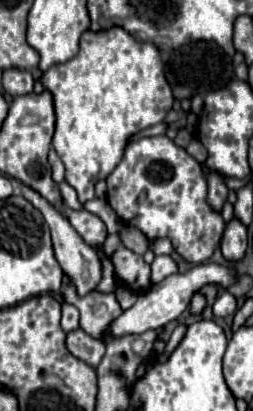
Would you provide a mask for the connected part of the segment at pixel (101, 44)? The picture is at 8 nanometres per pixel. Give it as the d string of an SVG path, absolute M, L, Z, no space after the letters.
M112 28L108 32L84 32L80 40L80 52L64 64L52 66L42 74L42 84L54 96L56 108L56 132L52 138L52 146L66 168L66 182L76 190L78 200L82 204L94 198L94 186L98 180L106 180L110 172L116 168L118 160L122 160L122 152L130 140L130 136L140 130L154 126L166 118L172 110L172 90L166 82L164 68L160 62L158 50L150 44L138 44L134 38L122 28Z

